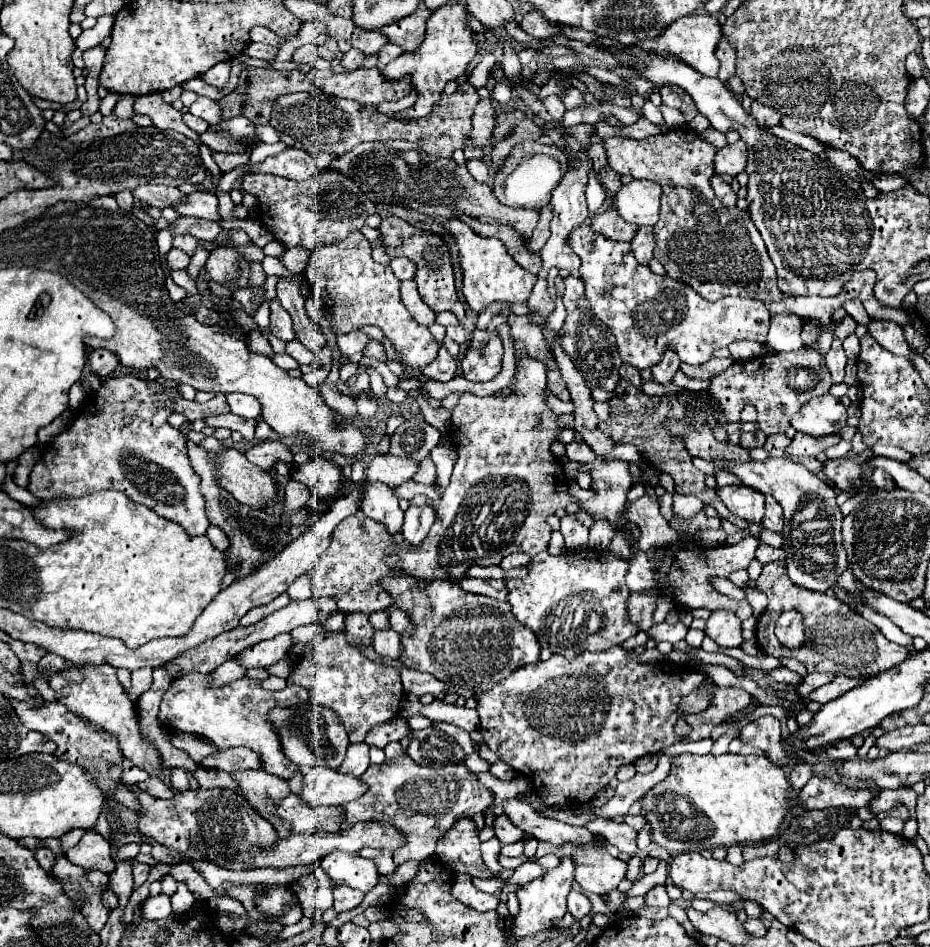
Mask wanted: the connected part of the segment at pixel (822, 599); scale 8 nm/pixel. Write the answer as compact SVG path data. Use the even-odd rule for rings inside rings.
M781 562L765 564L761 576L749 584L769 598L769 604L757 622L757 644L765 654L771 654L775 658L795 658L809 672L831 672L835 676L849 678L877 676L881 670L897 666L907 656L905 646L889 642L877 626L855 614L845 602L825 592L813 592L795 586L787 578L785 566ZM787 610L797 610L805 622L805 646L799 646L797 650L781 646L775 636L775 622Z

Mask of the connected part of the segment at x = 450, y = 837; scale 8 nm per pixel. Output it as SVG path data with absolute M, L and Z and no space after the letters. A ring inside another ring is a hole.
M459 818L447 834L437 840L435 858L453 872L467 872L477 878L493 878L481 858L479 836L471 818Z

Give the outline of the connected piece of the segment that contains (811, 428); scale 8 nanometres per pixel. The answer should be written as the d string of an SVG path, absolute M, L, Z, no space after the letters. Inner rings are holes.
M831 394L811 398L793 418L791 426L797 432L805 432L811 436L837 434L847 424L847 410L839 398Z

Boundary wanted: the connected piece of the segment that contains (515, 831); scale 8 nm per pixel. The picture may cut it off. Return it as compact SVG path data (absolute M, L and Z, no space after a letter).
M499 814L495 816L495 836L505 842L505 844L511 844L511 842L517 842L523 838L525 832L521 832L517 826L513 826L513 822L509 822L509 818L505 818L505 814Z

